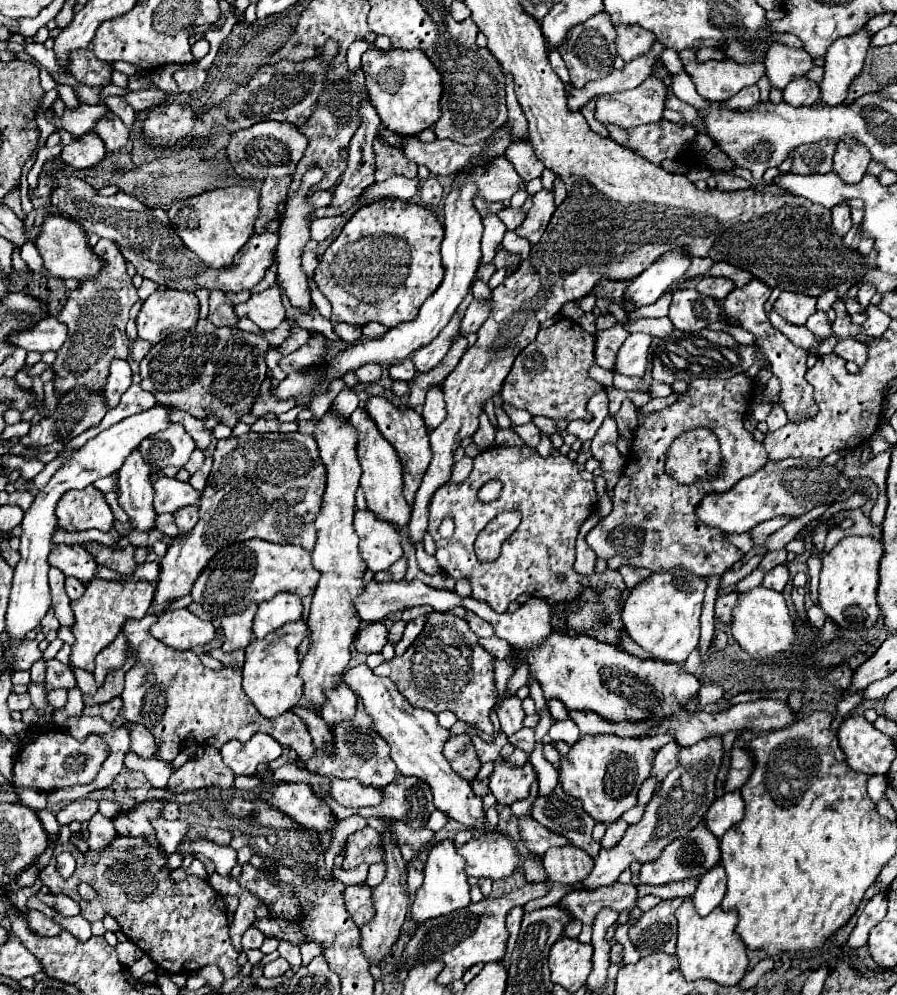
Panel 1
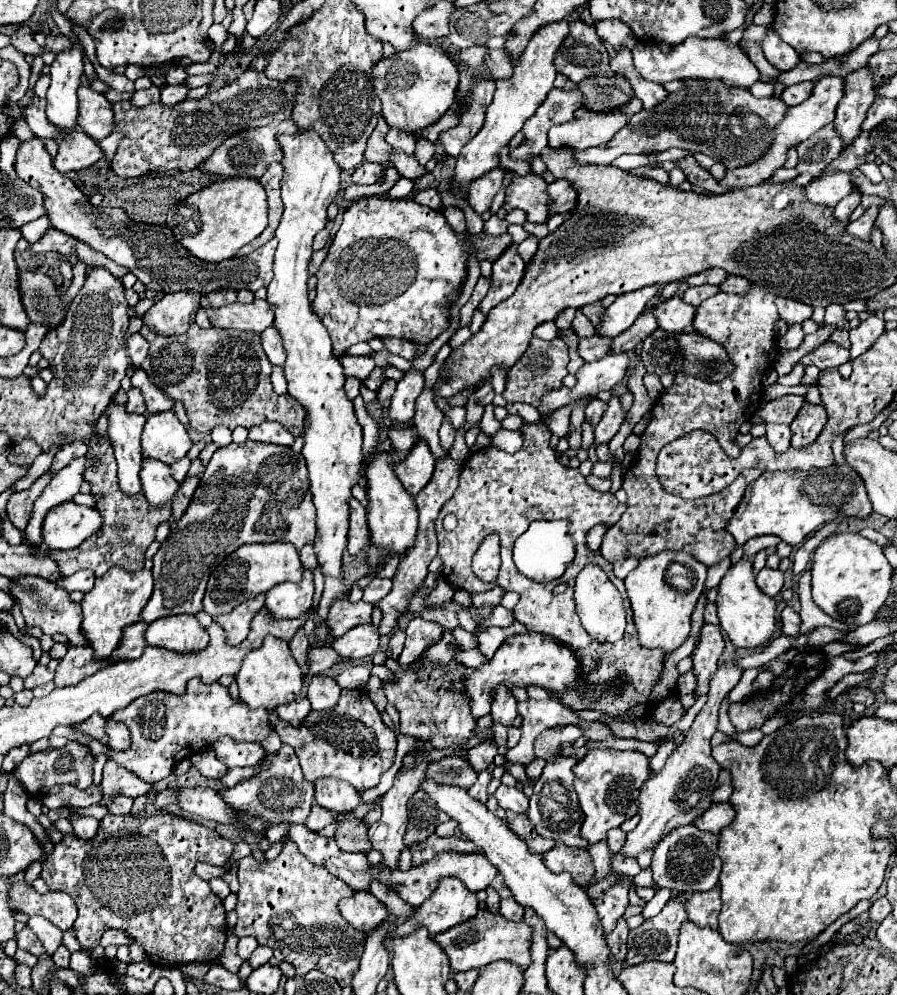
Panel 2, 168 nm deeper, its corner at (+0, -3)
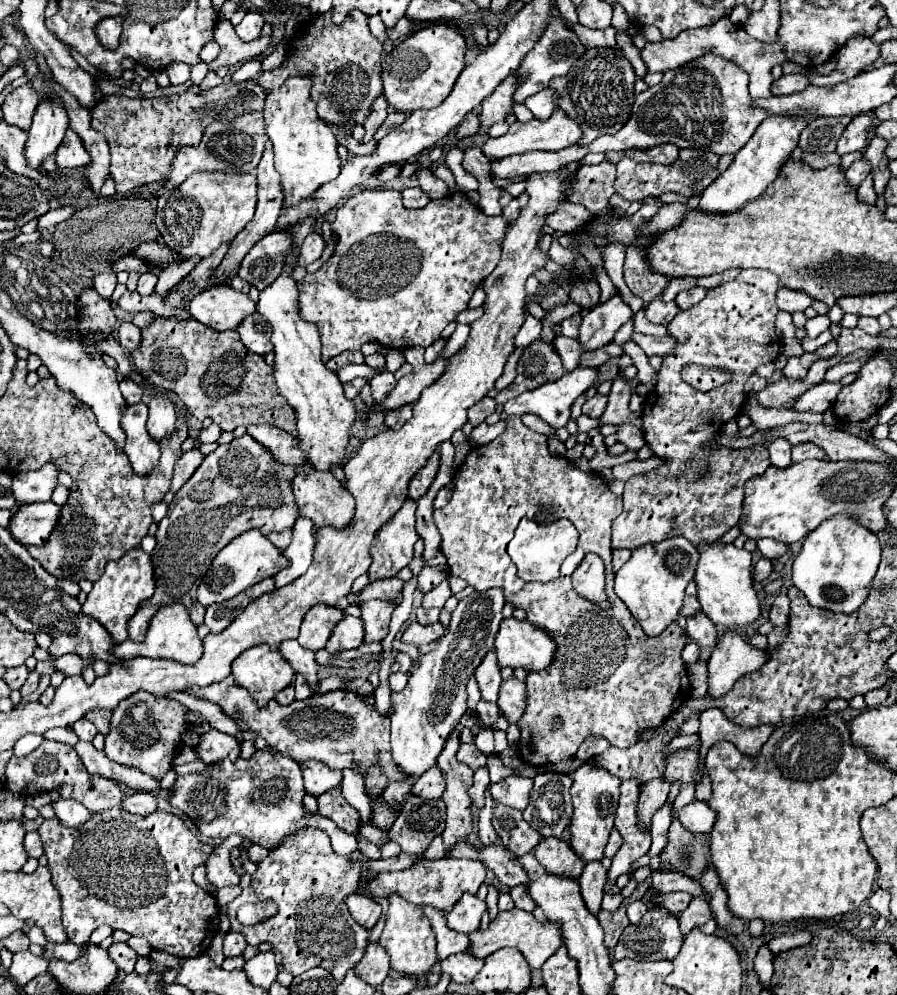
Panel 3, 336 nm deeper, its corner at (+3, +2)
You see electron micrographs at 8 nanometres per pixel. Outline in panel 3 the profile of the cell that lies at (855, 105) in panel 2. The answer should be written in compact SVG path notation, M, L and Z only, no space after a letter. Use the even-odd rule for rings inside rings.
M854 37L844 47L840 47L836 57L836 69L830 75L814 75L812 71L806 71L808 79L814 79L820 87L834 87L836 83L844 83L862 71L870 67L880 55L880 47L870 37Z

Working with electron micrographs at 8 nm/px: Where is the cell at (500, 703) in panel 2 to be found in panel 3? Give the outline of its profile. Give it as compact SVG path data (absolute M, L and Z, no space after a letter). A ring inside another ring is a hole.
M490 651L484 657L484 661L478 665L476 681L480 685L482 699L486 699L490 703L496 703L498 701L498 693L500 693L500 685L502 685L502 677L500 677L500 667L496 665L494 651Z

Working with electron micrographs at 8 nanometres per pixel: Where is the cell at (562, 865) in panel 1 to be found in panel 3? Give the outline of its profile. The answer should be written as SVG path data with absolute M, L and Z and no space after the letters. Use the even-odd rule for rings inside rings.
M550 837L550 839L542 839L536 849L534 849L534 857L542 863L542 867L548 871L548 873L554 873L554 875L560 875L560 877L580 877L584 867L586 867L586 861L582 861L574 849L570 849L568 843L556 839L556 837Z

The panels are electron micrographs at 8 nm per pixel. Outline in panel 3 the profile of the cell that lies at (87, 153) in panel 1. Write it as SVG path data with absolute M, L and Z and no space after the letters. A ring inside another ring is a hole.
M68 129L64 141L56 151L56 165L62 169L62 167L82 167L88 163L90 163L90 153L84 149L78 133Z

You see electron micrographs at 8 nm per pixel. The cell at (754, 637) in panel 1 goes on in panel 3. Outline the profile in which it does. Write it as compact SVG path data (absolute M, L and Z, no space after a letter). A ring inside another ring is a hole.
M712 543L700 545L700 561L696 569L698 601L702 611L716 623L728 629L742 629L760 619L762 607L758 593L752 583L752 555L746 549L736 549L734 545Z

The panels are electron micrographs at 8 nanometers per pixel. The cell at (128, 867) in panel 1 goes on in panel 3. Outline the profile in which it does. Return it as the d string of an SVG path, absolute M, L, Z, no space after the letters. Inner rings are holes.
M116 807L104 813L94 813L88 825L76 829L64 827L56 817L52 817L46 819L38 831L44 843L44 855L48 857L52 885L62 895L62 923L70 941L84 945L96 927L110 925L112 929L122 929L134 937L144 937L152 949L182 959L208 951L218 933L220 911L216 897L194 883L192 871L208 861L214 845L202 843L180 817L166 811L132 815Z

